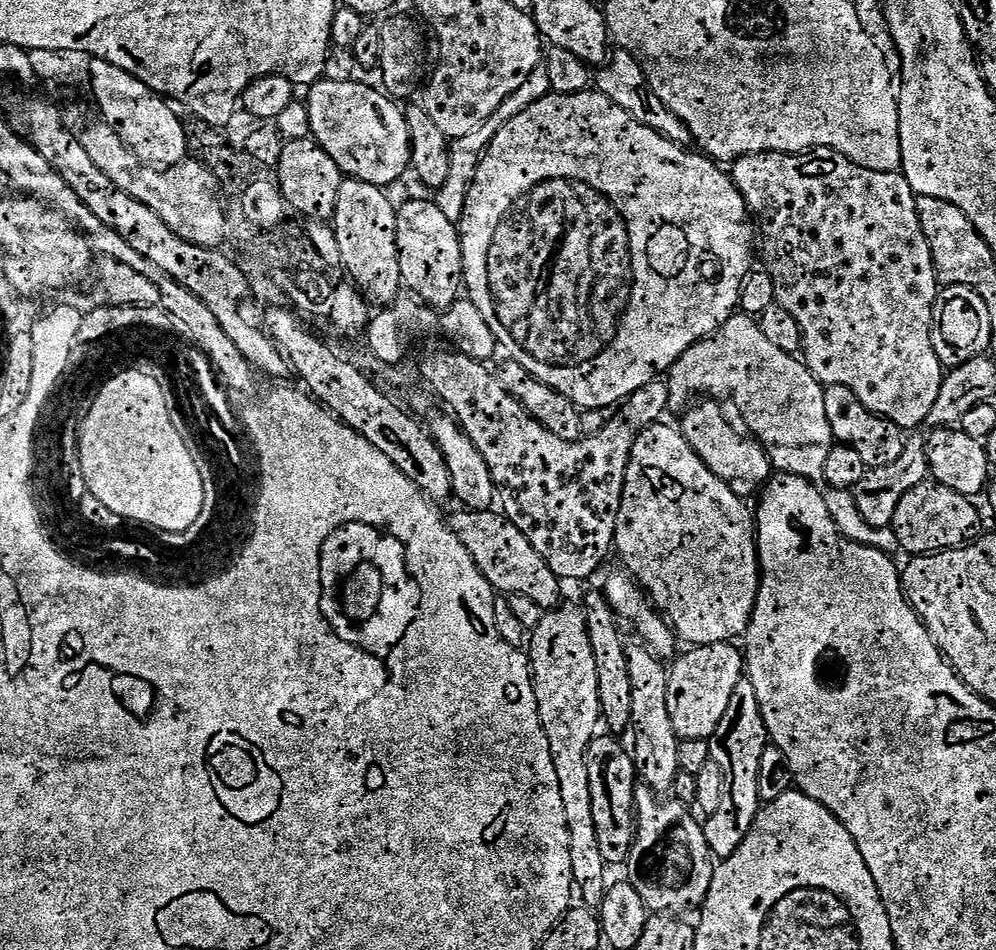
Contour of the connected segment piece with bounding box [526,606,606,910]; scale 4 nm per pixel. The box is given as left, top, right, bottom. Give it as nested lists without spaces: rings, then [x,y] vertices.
[[[579,607],[548,610],[536,624],[536,629],[531,629],[530,639],[527,641],[528,660],[532,663],[530,683],[532,685],[532,699],[534,701],[534,716],[540,719],[540,728],[548,739],[548,756],[552,759],[552,772],[556,775],[556,788],[560,791],[558,808],[566,829],[568,853],[570,854],[570,870],[572,871],[573,885],[584,895],[583,903],[589,909],[599,909],[604,900],[606,883],[604,884],[604,871],[606,865],[598,854],[592,811],[590,810],[590,790],[588,789],[588,773],[586,771],[586,757],[593,747],[592,735],[596,732],[596,723],[601,723],[600,714],[600,687],[596,674],[596,655],[590,646],[588,637],[588,623],[584,620],[583,611]]]

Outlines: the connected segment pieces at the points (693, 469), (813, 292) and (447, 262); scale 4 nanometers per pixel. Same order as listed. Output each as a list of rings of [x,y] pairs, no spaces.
[[[649,426],[637,436],[632,453],[628,455],[628,469],[626,470],[626,482],[622,494],[622,506],[618,510],[618,522],[616,523],[615,551],[620,551],[624,564],[629,573],[638,581],[639,587],[650,597],[651,603],[662,613],[663,619],[670,625],[673,633],[680,636],[688,643],[688,646],[705,646],[707,644],[727,644],[735,641],[735,636],[743,637],[748,631],[748,624],[752,621],[752,611],[756,609],[756,595],[760,589],[760,574],[758,571],[758,557],[756,554],[756,533],[753,525],[744,517],[740,509],[740,500],[731,492],[729,485],[716,477],[706,467],[695,450],[684,441],[679,431],[671,432],[661,426]]]
[[[746,156],[743,160],[735,161],[730,168],[732,183],[742,194],[759,235],[760,232],[764,235],[762,268],[774,282],[776,304],[784,308],[786,314],[790,314],[790,318],[794,318],[794,322],[800,327],[802,360],[818,383],[822,386],[850,390],[856,401],[868,413],[887,422],[893,429],[919,429],[938,399],[939,388],[943,384],[946,372],[934,354],[932,345],[932,314],[938,303],[936,297],[938,269],[934,266],[930,246],[926,242],[923,230],[920,229],[917,197],[913,196],[910,186],[903,178],[885,179],[883,175],[872,175],[847,162],[837,162],[835,159],[832,159],[833,161],[812,159],[816,158],[805,159],[808,160],[805,164],[796,164],[800,162],[781,162],[776,158],[757,159],[754,156]]]
[[[416,204],[409,212],[400,212],[396,217],[396,253],[403,287],[420,302],[430,308],[445,310],[458,299],[462,288],[462,261],[460,259],[460,238],[453,221],[441,214],[439,207],[432,204]]]

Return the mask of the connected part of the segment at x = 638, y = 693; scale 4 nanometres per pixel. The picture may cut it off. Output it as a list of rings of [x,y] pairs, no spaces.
[[[636,648],[627,653],[626,665],[632,693],[630,694],[630,710],[632,722],[631,735],[636,735],[632,740],[630,755],[632,763],[636,766],[636,775],[639,783],[644,784],[653,793],[671,793],[676,784],[676,777],[682,772],[676,754],[677,739],[670,726],[670,716],[666,710],[666,690],[668,689],[668,672],[660,669],[660,664],[655,655],[647,649]]]

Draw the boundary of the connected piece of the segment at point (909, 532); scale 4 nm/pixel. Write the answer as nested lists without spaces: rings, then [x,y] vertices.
[[[925,482],[900,498],[890,532],[896,535],[897,542],[912,558],[928,558],[963,548],[977,539],[976,527],[980,524],[979,514],[968,504],[971,503],[956,497],[948,488],[942,488],[935,482]]]

